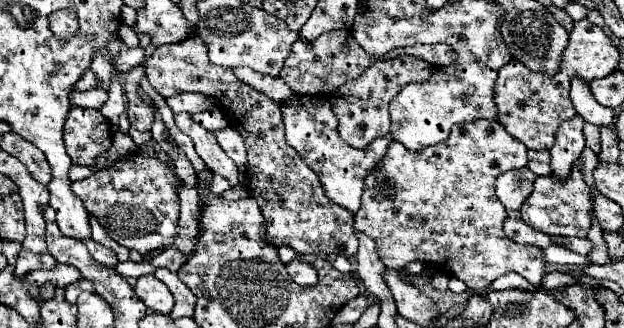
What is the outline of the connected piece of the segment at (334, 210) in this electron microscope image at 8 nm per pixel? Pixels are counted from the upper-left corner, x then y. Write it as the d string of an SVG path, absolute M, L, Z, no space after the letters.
M197 35L155 49L155 53L145 61L145 73L153 89L163 97L171 97L181 91L211 97L215 105L223 109L229 125L241 133L249 159L245 171L247 187L251 197L255 197L261 207L271 245L289 245L297 253L311 255L335 253L353 257L357 253L359 241L353 231L353 213L341 209L337 203L325 197L321 183L317 183L317 175L287 145L279 103L237 81L237 77L233 77L233 69L209 63L205 43L201 43Z

